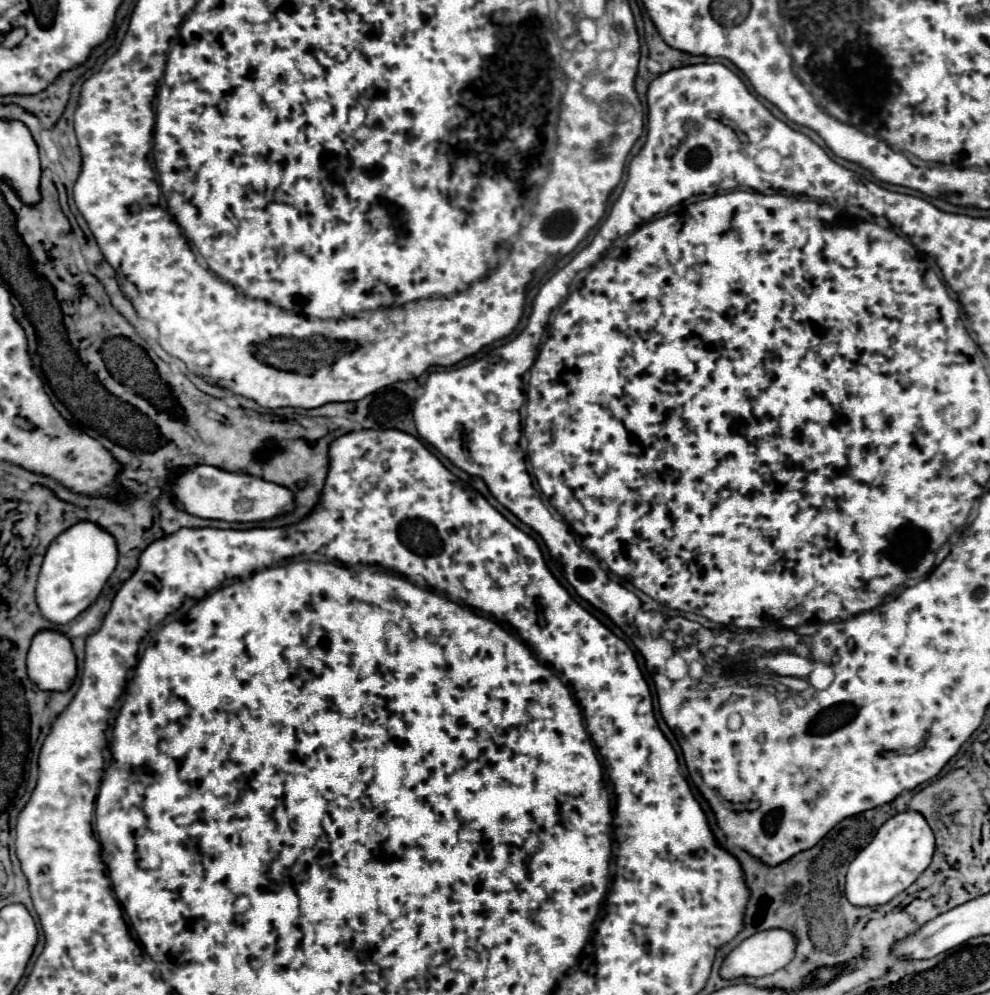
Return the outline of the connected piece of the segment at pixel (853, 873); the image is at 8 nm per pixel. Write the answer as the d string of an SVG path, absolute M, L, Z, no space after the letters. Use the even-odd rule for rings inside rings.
M913 811L895 815L877 831L875 839L851 861L845 887L849 903L855 907L875 907L891 901L929 867L933 849L935 839L923 815Z

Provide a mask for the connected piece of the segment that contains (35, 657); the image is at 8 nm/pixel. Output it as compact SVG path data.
M39 631L27 655L29 677L43 691L67 691L77 675L77 659L67 635Z

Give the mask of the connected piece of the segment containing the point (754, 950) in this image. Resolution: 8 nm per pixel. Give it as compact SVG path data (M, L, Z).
M767 929L761 931L749 939L745 939L739 947L735 947L727 961L721 967L721 977L725 979L735 979L735 977L763 977L763 975L771 975L777 969L789 965L795 957L795 949L797 949L797 935L785 929Z

